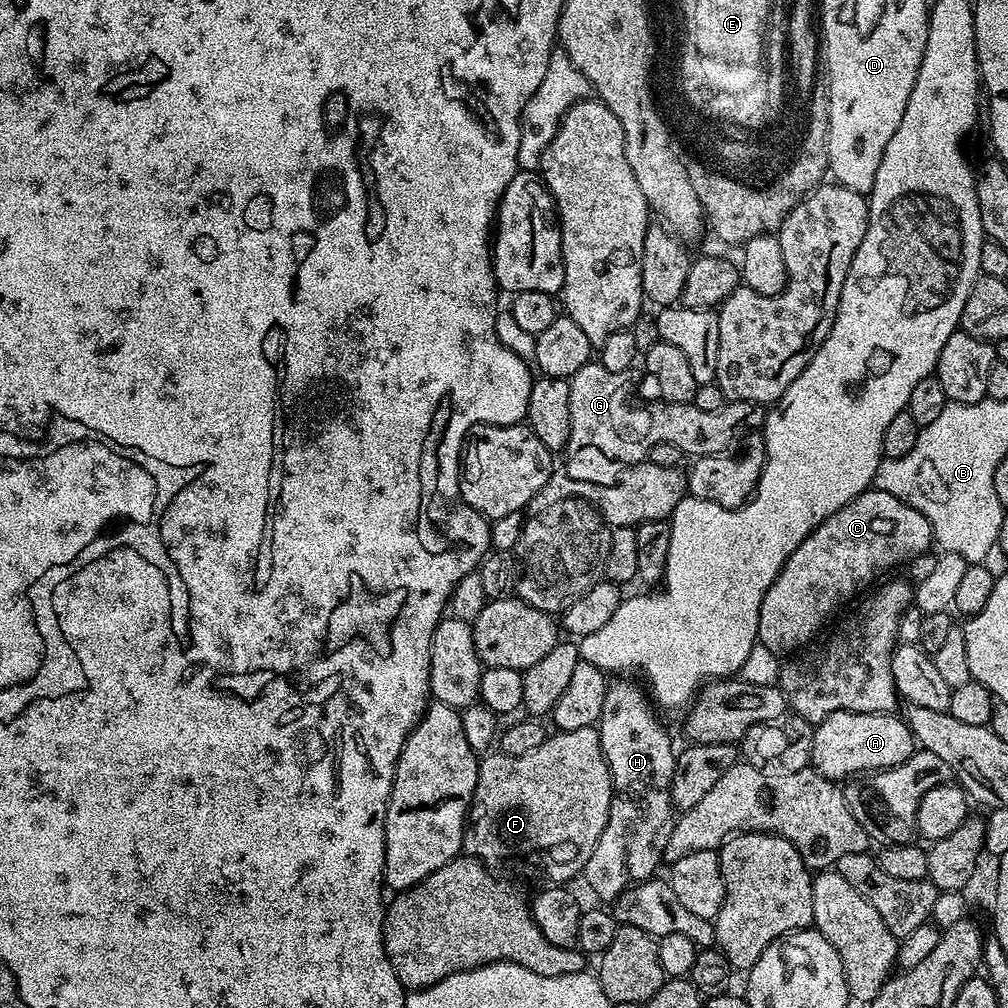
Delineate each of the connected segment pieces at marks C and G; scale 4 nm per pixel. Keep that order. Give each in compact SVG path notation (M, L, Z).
M869 490L856 496L846 506L826 517L800 543L798 550L790 554L790 558L774 578L770 590L766 590L766 598L762 598L758 614L758 643L781 658L803 649L813 639L811 636L823 626L824 619L839 604L846 603L863 584L870 583L879 572L884 572L895 564L903 565L918 554L929 551L933 544L930 522L926 522L926 518L918 514L918 510L906 506L906 502L894 498L894 494Z
M589 362L582 366L568 380L570 386L570 438L569 445L573 449L591 448L601 456L609 456L620 464L639 464L647 461L648 452L658 442L670 442L670 446L678 446L681 454L688 458L697 456L719 456L727 453L731 444L740 439L751 437L755 430L763 429L766 415L765 405L751 404L745 400L725 402L722 410L698 410L695 402L690 404L632 404L632 391L636 388L635 367L625 372L611 372L598 362Z

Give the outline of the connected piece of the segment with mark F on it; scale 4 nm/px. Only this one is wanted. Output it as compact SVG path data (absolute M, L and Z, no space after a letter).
M595 727L565 732L556 730L553 733L553 736L552 733L545 735L542 746L538 746L538 750L530 750L530 754L488 754L480 760L478 782L472 795L470 827L464 833L463 851L492 870L515 856L520 860L528 856L529 862L548 879L545 881L560 886L568 882L564 880L572 880L583 873L592 848L607 824L613 789Z

